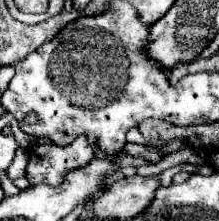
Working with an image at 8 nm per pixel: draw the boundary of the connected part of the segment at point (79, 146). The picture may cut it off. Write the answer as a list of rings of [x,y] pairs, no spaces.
[[[79,136],[71,144],[59,146],[43,146],[37,144],[29,154],[27,164],[27,180],[35,184],[49,184],[59,186],[65,174],[71,168],[83,168],[95,158],[95,148],[89,144],[87,136]]]

